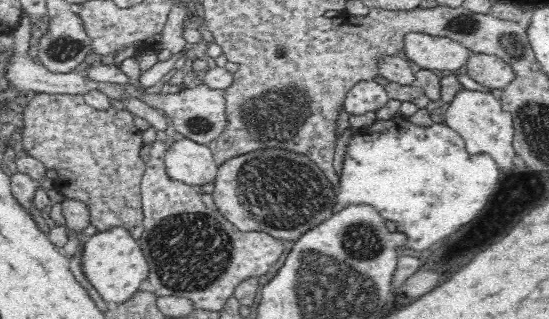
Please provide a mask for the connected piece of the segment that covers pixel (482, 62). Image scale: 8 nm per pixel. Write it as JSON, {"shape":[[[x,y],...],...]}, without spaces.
{"shape":[[[474,53],[466,63],[467,75],[484,86],[503,89],[514,79],[512,65],[496,55]]]}

